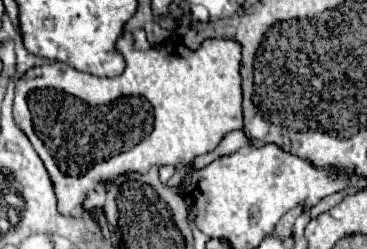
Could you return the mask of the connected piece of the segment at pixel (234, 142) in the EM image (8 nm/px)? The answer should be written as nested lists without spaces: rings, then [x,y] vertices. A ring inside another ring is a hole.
[[[243,130],[229,132],[229,134],[219,142],[219,146],[217,146],[215,150],[211,150],[211,152],[205,154],[205,156],[199,156],[193,164],[195,164],[195,168],[203,168],[203,166],[207,166],[209,162],[213,162],[215,158],[225,156],[225,154],[233,154],[233,152],[237,152],[239,148],[243,148],[243,146],[247,146],[247,144],[249,144],[249,138],[245,136]]]

